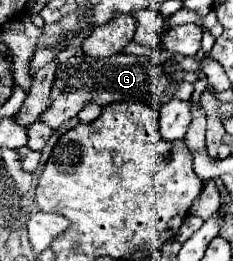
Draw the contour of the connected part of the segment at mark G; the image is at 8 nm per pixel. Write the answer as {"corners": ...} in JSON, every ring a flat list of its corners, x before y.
{"corners":[[158,51,150,57,118,53,106,59,94,59,90,55,76,55,58,67,52,85,50,109,46,109,46,113,42,113,38,121,44,121,52,129,58,129,66,119,76,117,78,111,84,109,84,105,90,101,96,101,102,107,116,101,136,101,160,107,174,97,178,83,182,83,182,75,184,71,164,51]]}

